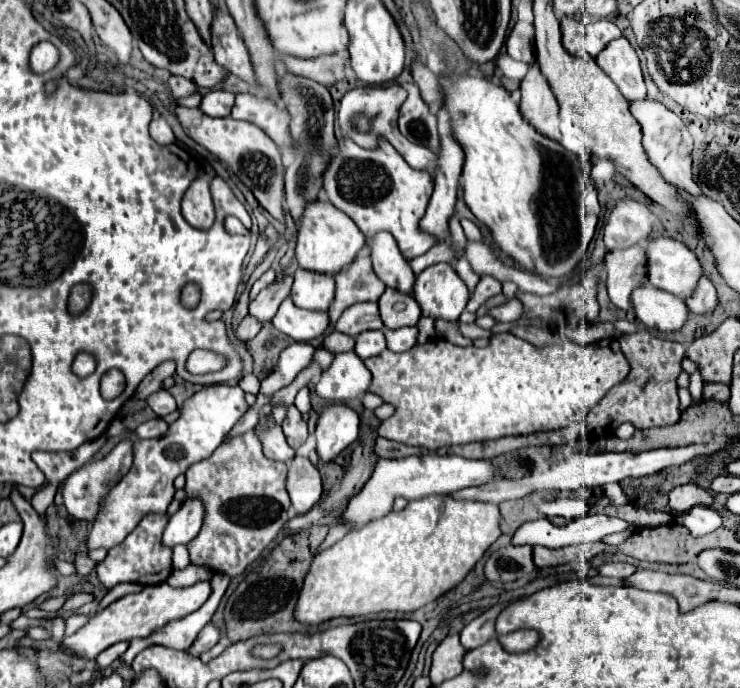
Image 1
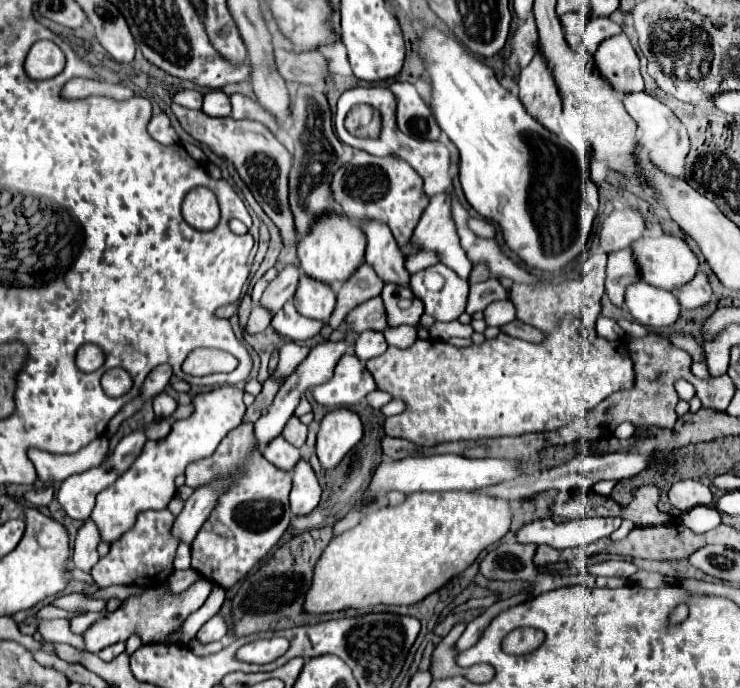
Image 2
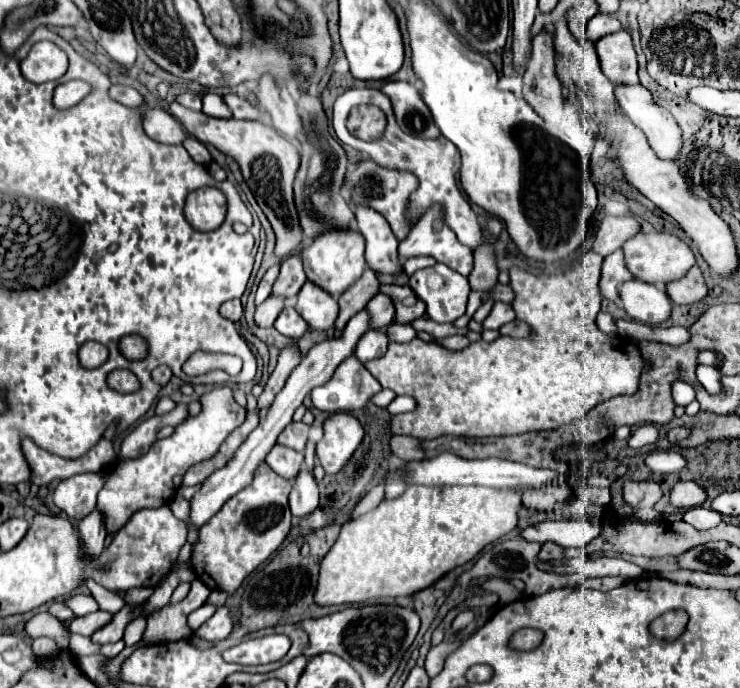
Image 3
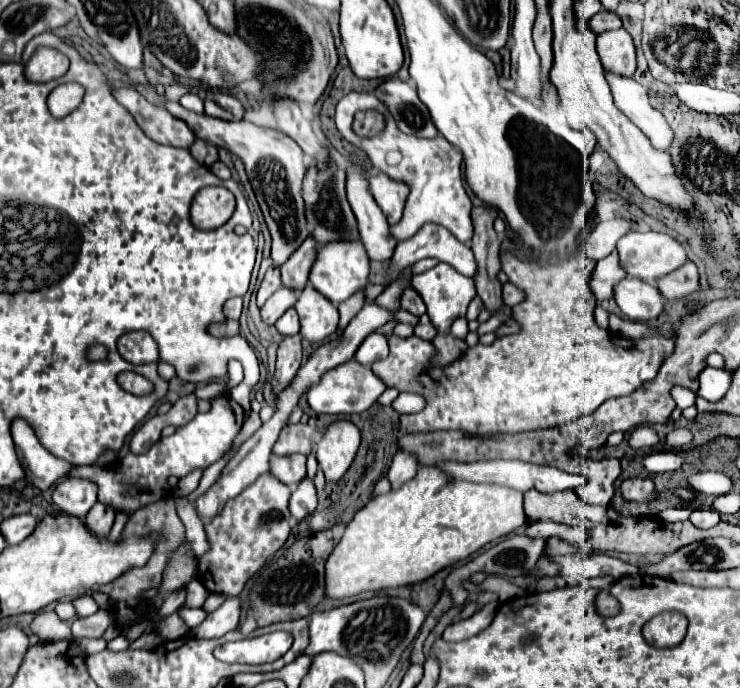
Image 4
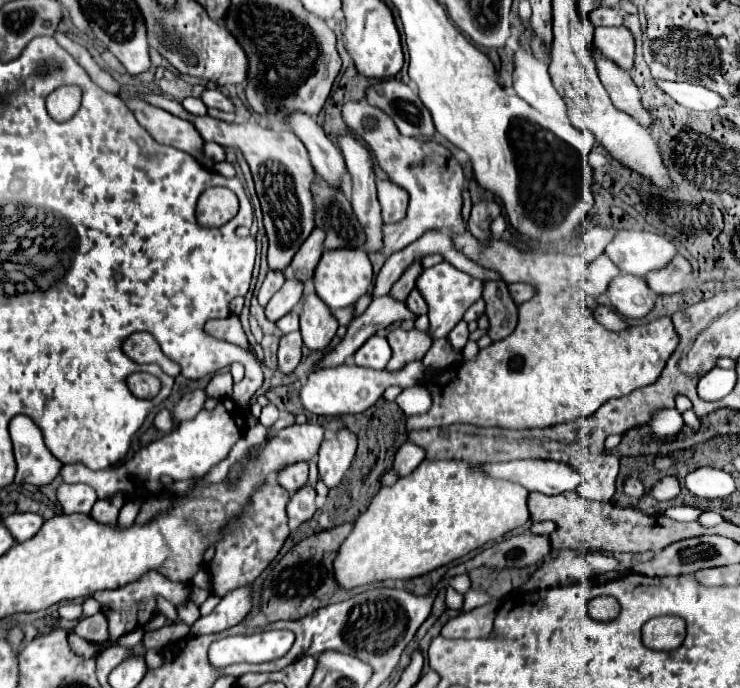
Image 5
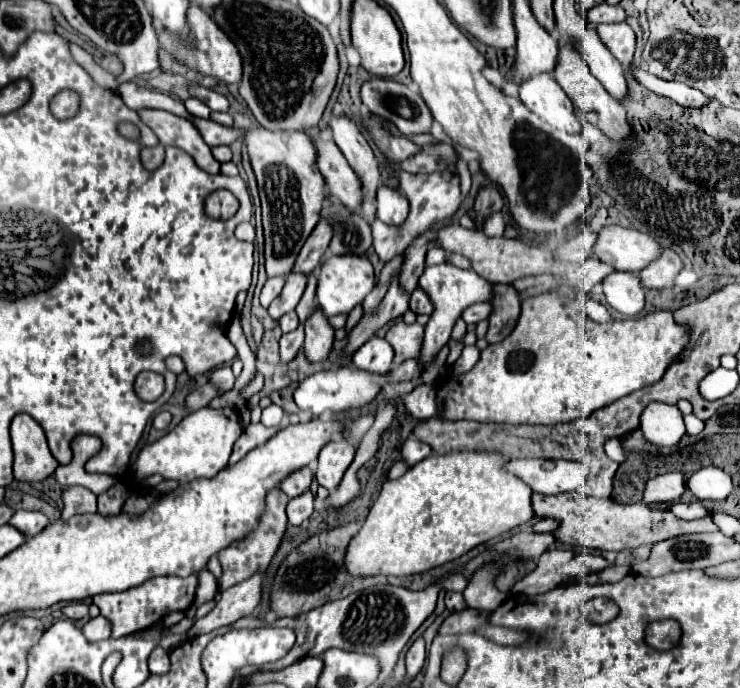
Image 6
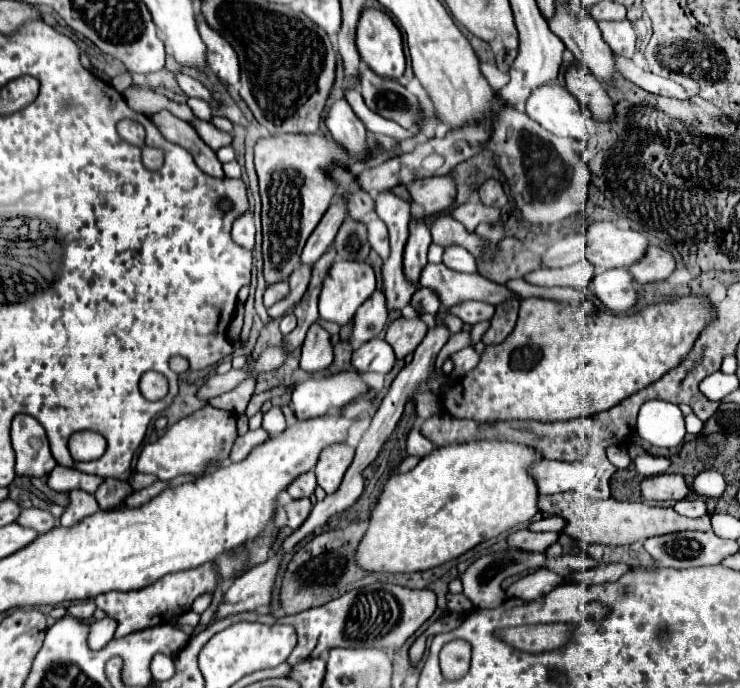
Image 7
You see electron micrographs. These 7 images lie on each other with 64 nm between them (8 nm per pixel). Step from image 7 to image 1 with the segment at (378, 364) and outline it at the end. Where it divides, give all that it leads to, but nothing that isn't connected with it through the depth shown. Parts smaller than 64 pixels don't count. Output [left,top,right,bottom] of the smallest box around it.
[354,330,386,360]

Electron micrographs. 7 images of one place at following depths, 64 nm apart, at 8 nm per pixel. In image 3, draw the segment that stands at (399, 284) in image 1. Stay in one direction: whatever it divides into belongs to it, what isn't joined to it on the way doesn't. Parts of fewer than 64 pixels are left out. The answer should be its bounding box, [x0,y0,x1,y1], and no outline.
[352,204,402,274]

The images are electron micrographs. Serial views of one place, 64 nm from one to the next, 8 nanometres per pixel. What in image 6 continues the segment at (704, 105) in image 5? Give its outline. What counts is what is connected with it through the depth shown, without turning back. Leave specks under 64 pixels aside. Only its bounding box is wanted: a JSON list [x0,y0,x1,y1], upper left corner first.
[626,66,708,106]

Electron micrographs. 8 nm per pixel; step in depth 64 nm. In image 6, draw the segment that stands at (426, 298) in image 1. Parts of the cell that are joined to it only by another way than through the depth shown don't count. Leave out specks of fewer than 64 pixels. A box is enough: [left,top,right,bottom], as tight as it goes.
[418,262,492,368]

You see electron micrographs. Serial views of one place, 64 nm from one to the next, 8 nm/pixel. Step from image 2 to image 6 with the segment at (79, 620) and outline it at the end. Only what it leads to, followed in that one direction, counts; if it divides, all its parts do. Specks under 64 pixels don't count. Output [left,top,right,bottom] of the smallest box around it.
[82,616,112,642]

